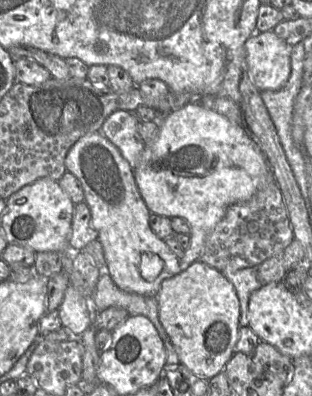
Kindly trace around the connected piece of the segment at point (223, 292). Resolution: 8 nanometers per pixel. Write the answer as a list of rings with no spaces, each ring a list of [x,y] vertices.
[[[197,260],[187,269],[164,280],[156,298],[159,320],[177,352],[180,363],[199,378],[208,380],[223,372],[234,354],[240,328],[240,304],[232,283],[217,269]]]

